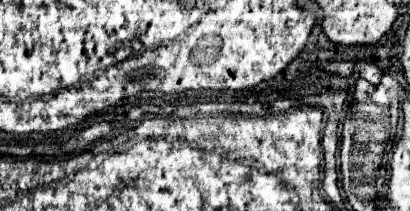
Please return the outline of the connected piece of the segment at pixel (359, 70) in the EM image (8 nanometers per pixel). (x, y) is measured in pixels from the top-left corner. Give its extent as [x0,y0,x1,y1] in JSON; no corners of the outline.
[353,60,383,84]

